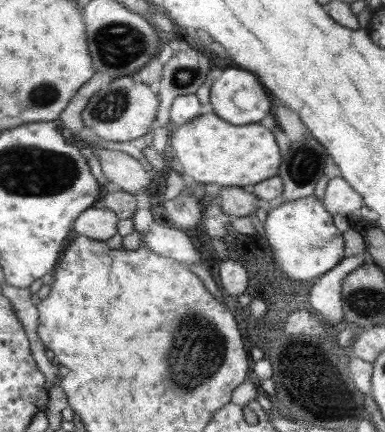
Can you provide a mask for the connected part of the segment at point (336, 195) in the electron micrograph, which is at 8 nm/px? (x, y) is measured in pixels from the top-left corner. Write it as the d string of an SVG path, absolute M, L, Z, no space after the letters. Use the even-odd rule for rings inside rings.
M342 176L328 180L322 203L333 217L337 214L349 217L364 206L361 196L346 183Z

